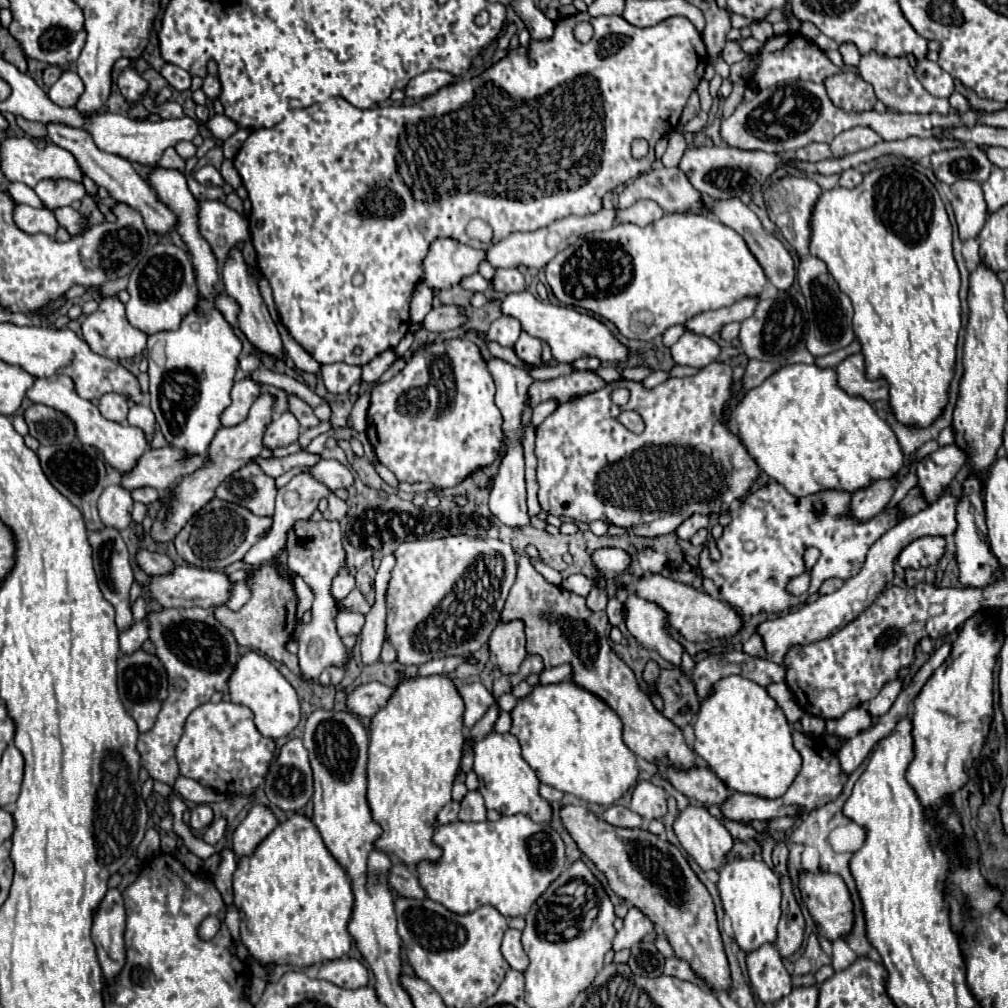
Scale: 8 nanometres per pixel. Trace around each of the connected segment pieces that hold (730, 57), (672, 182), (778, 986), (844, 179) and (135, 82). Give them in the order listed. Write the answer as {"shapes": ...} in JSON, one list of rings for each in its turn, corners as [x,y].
{"shapes":[[[[727,41],[725,49],[723,49],[723,59],[725,59],[729,65],[739,63],[739,61],[743,61],[745,57],[747,57],[747,53],[741,49],[739,43],[735,43],[735,41]]],[[[679,167],[653,169],[649,175],[641,175],[631,181],[619,195],[619,207],[625,209],[639,199],[655,201],[667,213],[703,213],[703,195],[693,189],[685,173]]],[[[771,943],[761,945],[753,953],[745,953],[747,973],[763,1003],[777,1003],[791,993],[791,977]]],[[[847,169],[839,177],[839,185],[841,187],[857,187],[861,183],[861,179],[863,179],[863,175],[857,169]]],[[[125,69],[119,75],[119,91],[129,103],[133,103],[133,105],[141,103],[147,89],[149,89],[149,83],[135,69]]]]}

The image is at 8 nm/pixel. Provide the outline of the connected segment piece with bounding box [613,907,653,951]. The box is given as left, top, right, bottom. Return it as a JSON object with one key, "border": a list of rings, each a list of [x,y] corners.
{"border":[[[629,907],[623,921],[625,921],[625,927],[617,933],[617,937],[613,941],[613,951],[629,949],[635,943],[639,943],[649,931],[653,931],[653,923],[637,907]]]}

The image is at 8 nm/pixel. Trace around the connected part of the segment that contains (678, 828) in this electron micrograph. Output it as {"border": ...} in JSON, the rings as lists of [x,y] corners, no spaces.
{"border":[[[693,803],[679,811],[673,831],[681,847],[703,871],[723,867],[725,855],[733,847],[733,837],[725,825],[717,821],[705,807],[697,807]]]}

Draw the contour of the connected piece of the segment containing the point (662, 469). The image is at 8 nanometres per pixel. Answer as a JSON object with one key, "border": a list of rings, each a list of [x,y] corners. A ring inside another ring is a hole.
{"border":[[[711,363],[707,367],[703,367],[697,375],[693,377],[683,377],[683,379],[667,379],[665,383],[661,383],[659,387],[655,389],[645,389],[641,383],[637,381],[617,381],[617,383],[609,383],[607,387],[595,391],[595,393],[589,393],[585,397],[579,397],[579,399],[573,399],[569,403],[563,403],[559,405],[539,427],[537,427],[537,443],[535,443],[535,455],[537,455],[537,481],[539,481],[539,503],[543,507],[543,511],[547,511],[549,515],[555,515],[555,517],[569,517],[573,521],[583,521],[583,523],[591,523],[595,519],[601,519],[601,521],[607,521],[609,525],[619,525],[619,527],[625,527],[625,529],[633,529],[635,535],[641,535],[641,537],[657,537],[657,535],[667,535],[667,533],[673,533],[687,517],[691,517],[693,513],[705,513],[705,515],[711,515],[711,513],[725,513],[729,511],[729,505],[735,501],[735,499],[741,499],[745,497],[745,493],[749,491],[749,487],[753,485],[753,481],[757,479],[757,463],[749,457],[747,449],[741,445],[739,437],[733,435],[723,423],[721,423],[721,411],[723,407],[731,405],[731,367],[725,365],[725,363]],[[615,387],[625,387],[629,389],[631,397],[629,397],[629,403],[625,407],[617,407],[613,401],[611,401],[611,391]],[[621,411],[637,411],[643,421],[645,421],[645,431],[641,435],[637,433],[631,433],[627,427],[623,427],[617,419],[617,415]]]}

